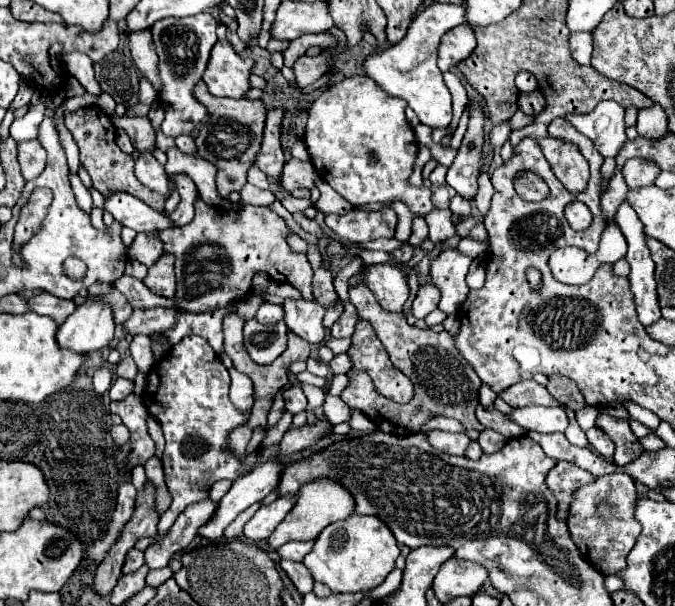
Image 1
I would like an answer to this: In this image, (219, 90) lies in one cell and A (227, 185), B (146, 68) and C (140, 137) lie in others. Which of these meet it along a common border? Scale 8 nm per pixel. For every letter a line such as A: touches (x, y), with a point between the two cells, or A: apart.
A: touches (218, 96)
B: apart
C: apart

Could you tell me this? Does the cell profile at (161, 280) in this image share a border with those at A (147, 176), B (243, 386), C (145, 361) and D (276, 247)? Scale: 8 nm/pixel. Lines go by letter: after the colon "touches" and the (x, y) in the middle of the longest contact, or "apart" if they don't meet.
A: apart
B: apart
C: apart
D: touches (174, 271)

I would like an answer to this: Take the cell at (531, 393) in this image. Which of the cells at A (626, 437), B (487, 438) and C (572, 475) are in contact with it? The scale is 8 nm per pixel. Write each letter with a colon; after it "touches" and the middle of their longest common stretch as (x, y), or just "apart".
A: apart
B: apart
C: apart

